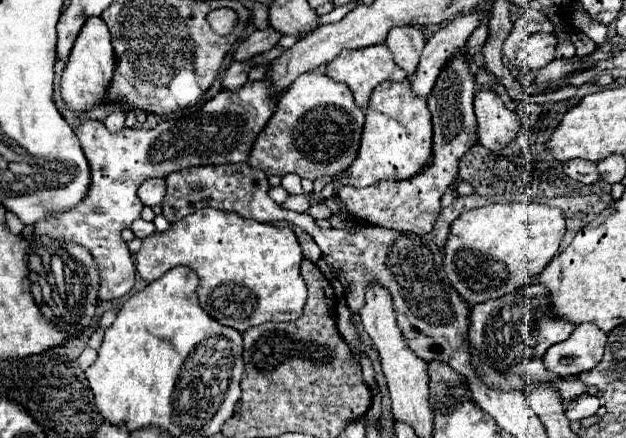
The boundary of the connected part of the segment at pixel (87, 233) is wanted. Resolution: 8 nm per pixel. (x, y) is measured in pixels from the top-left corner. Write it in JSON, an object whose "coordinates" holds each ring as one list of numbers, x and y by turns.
{"coordinates":[[264,79,246,83,238,91,220,91,214,99,204,103,202,109,166,119,154,129,122,129,110,133,100,121,84,121,74,133,90,163,90,191,74,211,64,211,62,215,54,215,54,219,36,223,34,235,84,245,100,269,100,299,108,301,126,295,134,287,136,267,120,233,140,217,144,205,136,191,142,181,166,177,172,171,194,165,246,161,258,133,276,109,276,99,270,97,270,89,272,83]]}

